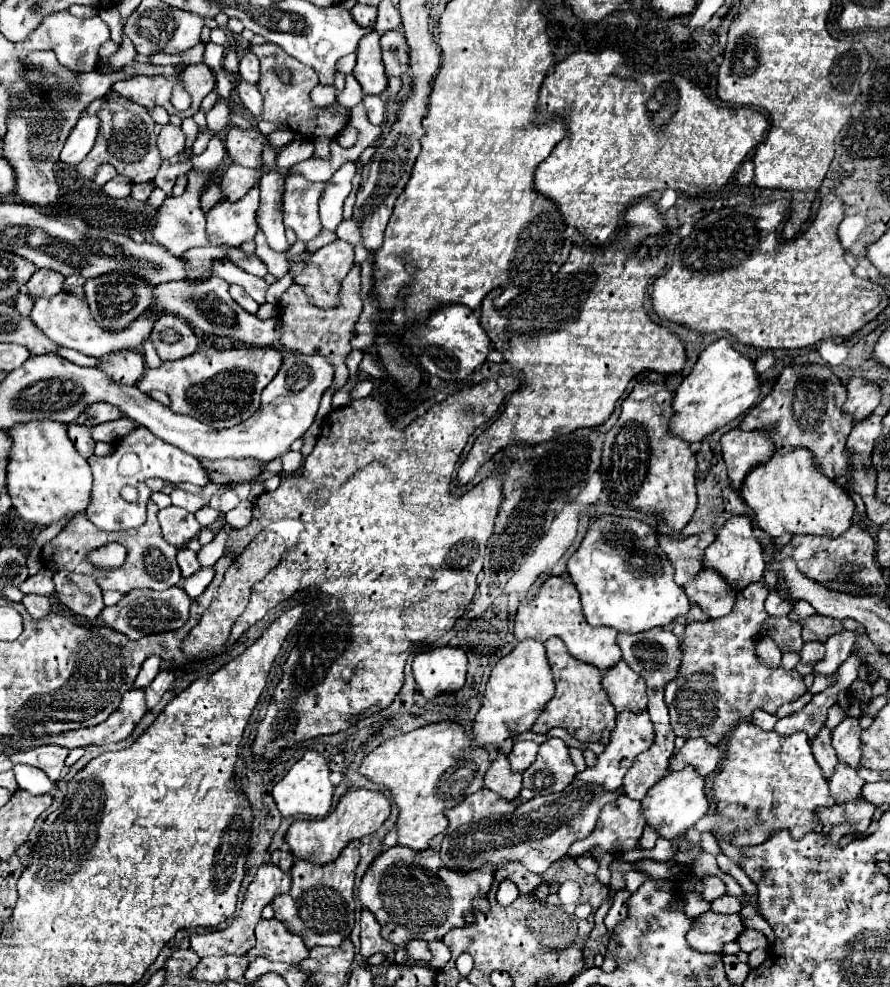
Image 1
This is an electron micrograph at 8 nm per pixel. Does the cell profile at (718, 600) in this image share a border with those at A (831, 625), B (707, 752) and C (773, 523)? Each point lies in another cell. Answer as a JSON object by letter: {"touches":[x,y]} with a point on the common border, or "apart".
{"A":"apart","B":"apart","C":"apart"}

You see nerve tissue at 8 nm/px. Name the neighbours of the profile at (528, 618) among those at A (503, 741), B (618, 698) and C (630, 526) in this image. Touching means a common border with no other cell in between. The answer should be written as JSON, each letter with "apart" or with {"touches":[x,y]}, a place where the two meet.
{"A":{"touches":[532,638]},"B":{"touches":[612,666]},"C":{"touches":[583,613]}}

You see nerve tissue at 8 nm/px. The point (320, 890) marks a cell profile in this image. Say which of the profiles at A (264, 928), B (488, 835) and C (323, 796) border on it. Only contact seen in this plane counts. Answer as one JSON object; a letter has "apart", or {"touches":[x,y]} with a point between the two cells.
{"A":{"touches":[292,932]},"B":"apart","C":"apart"}

